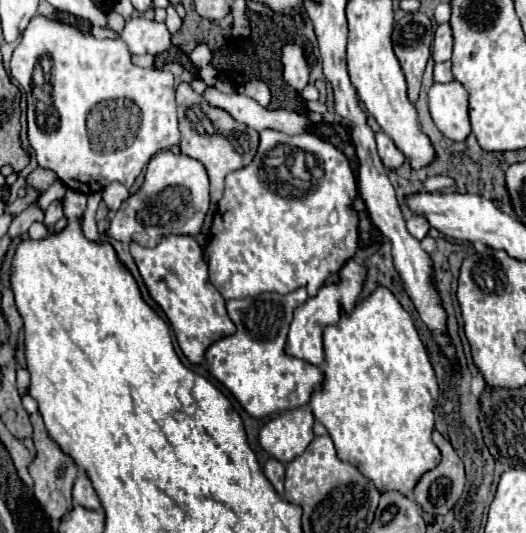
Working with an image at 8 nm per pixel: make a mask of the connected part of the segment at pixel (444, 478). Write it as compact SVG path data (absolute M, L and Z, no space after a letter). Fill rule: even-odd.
M435 430L433 442L441 448L441 462L425 472L413 488L415 502L429 514L447 514L459 500L465 486L463 462L453 446Z

